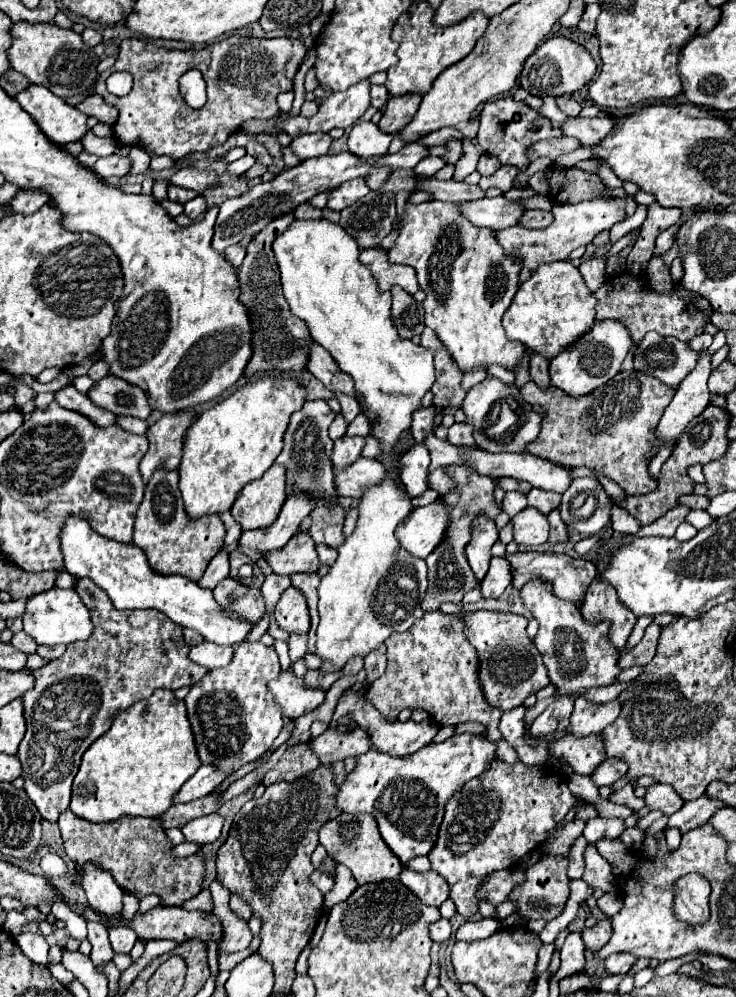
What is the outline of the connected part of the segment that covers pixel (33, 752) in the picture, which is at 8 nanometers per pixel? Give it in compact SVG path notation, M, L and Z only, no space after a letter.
M88 578L78 580L76 592L92 614L90 616L94 624L92 636L88 640L76 640L68 644L66 652L60 658L48 662L44 668L32 670L34 688L30 688L22 696L24 718L28 720L28 742L20 744L16 756L22 764L24 790L28 798L34 802L42 818L50 822L58 822L60 812L64 812L70 804L70 786L78 772L82 754L88 750L88 746L96 738L108 732L112 720L120 712L130 708L134 702L152 696L152 692L158 688L178 690L184 686L194 686L208 672L206 668L190 660L188 656L190 646L182 638L184 628L180 628L176 622L172 624L172 620L168 620L164 612L156 612L150 608L148 610L118 610L108 600L108 594Z

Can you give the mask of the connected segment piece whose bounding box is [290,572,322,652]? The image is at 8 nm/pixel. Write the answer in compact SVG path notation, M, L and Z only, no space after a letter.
M296 572L290 576L292 586L304 590L306 598L308 598L308 608L310 608L310 640L308 640L308 652L312 652L312 636L316 630L316 620L318 620L318 610L316 610L316 602L318 602L318 586L320 586L320 574L318 572Z

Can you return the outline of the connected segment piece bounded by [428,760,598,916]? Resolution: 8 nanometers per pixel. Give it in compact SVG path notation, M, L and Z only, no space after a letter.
M498 760L484 776L464 784L448 802L438 842L428 854L432 870L450 886L450 898L456 904L456 912L462 916L476 914L476 888L482 878L494 870L514 868L524 854L536 850L546 840L548 830L554 828L570 808L574 808L582 820L598 816L594 804L578 802L568 790L564 776L558 772L544 772L544 766L526 766L522 762L508 766Z

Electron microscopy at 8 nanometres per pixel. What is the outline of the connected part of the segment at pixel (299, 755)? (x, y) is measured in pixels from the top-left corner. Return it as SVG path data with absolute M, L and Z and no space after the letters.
M306 742L296 744L288 748L282 756L282 760L264 776L262 784L270 786L274 782L294 782L300 776L306 776L308 772L316 770L320 766L320 760L316 760L314 752L308 752Z

